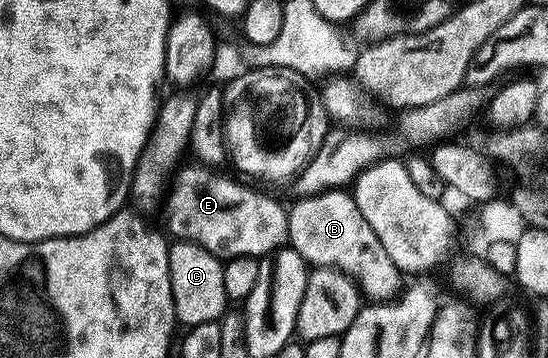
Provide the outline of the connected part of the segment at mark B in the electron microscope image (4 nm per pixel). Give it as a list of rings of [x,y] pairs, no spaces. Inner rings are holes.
[[[347,189],[321,190],[319,194],[306,194],[297,199],[293,206],[287,207],[288,242],[305,262],[313,267],[330,266],[351,275],[372,300],[391,300],[401,293],[402,271],[386,256],[382,240],[374,236],[374,228],[366,224],[366,216],[362,216],[355,197]]]

